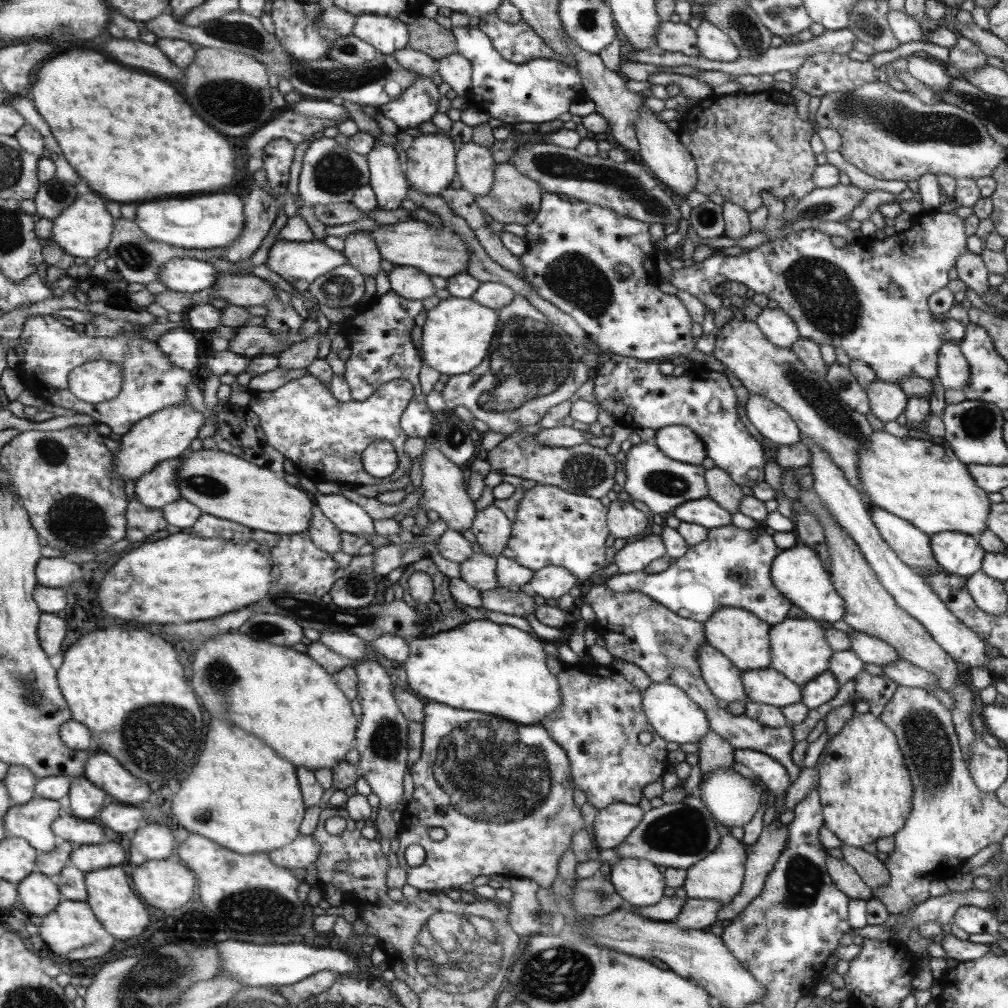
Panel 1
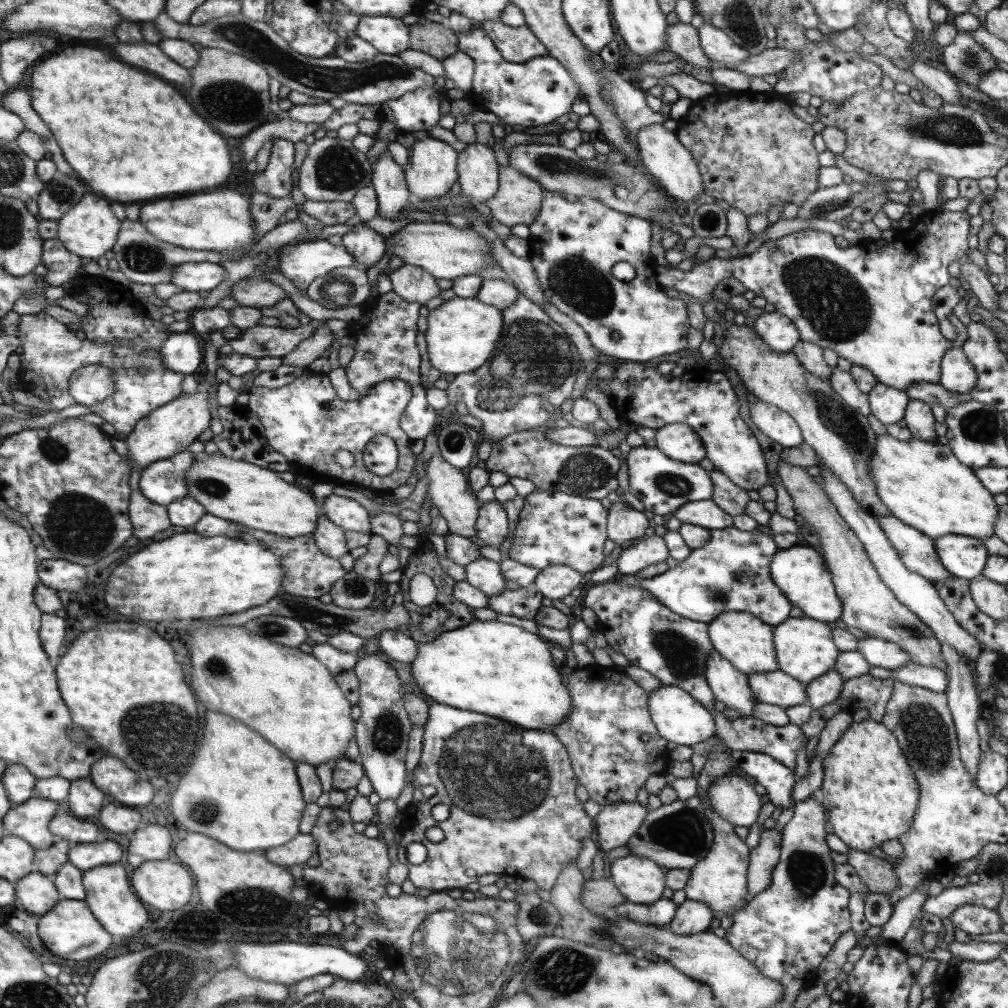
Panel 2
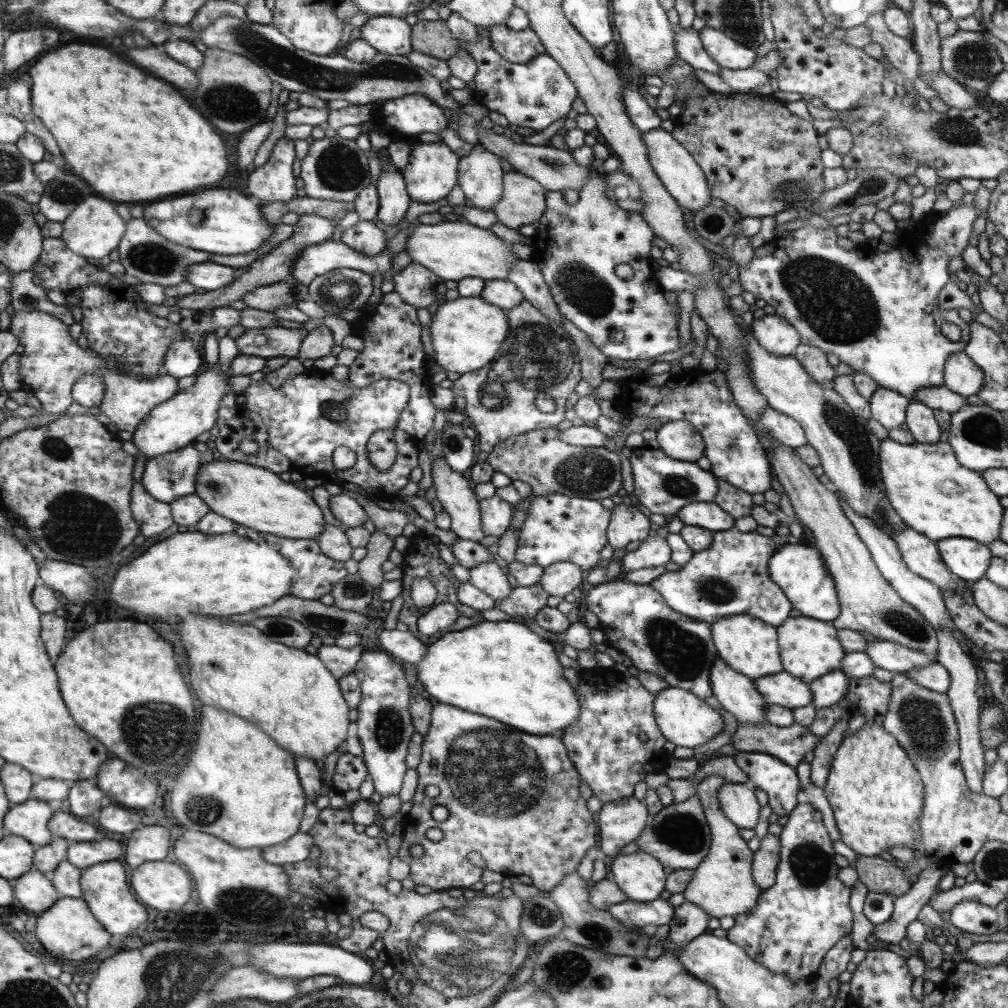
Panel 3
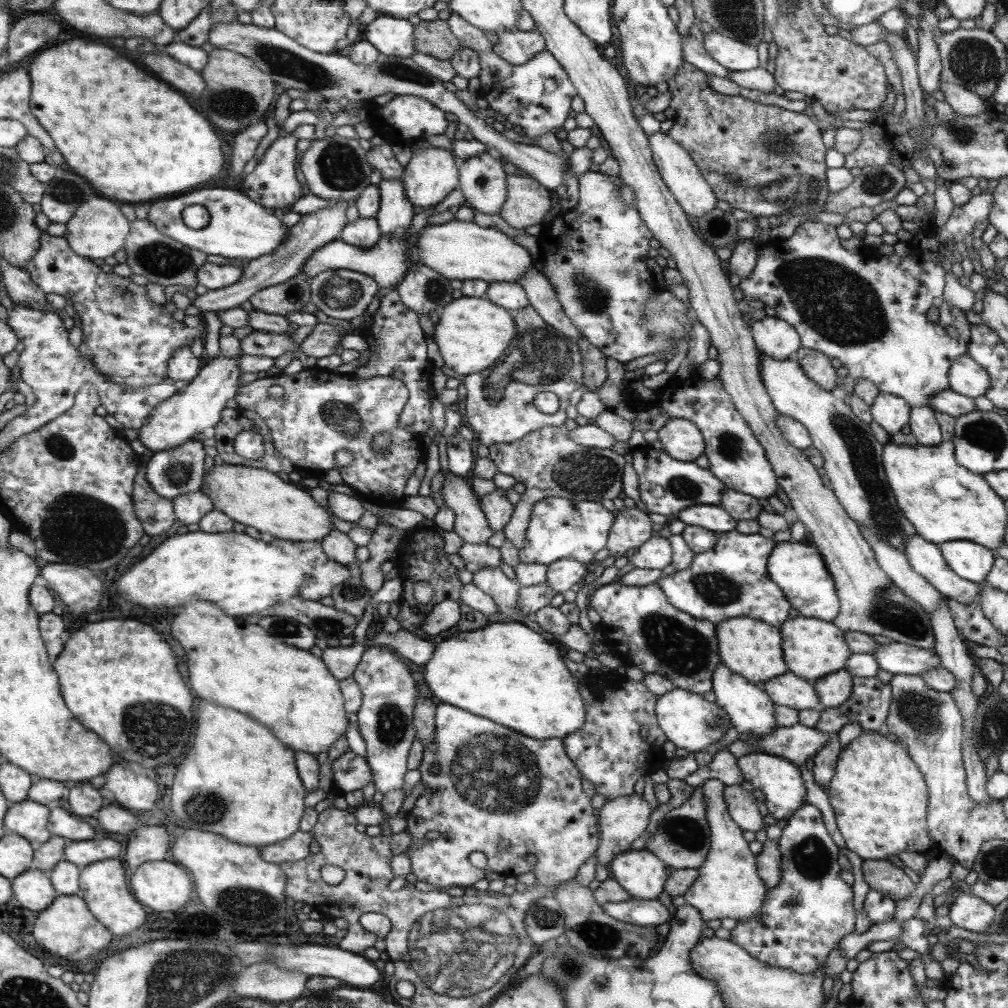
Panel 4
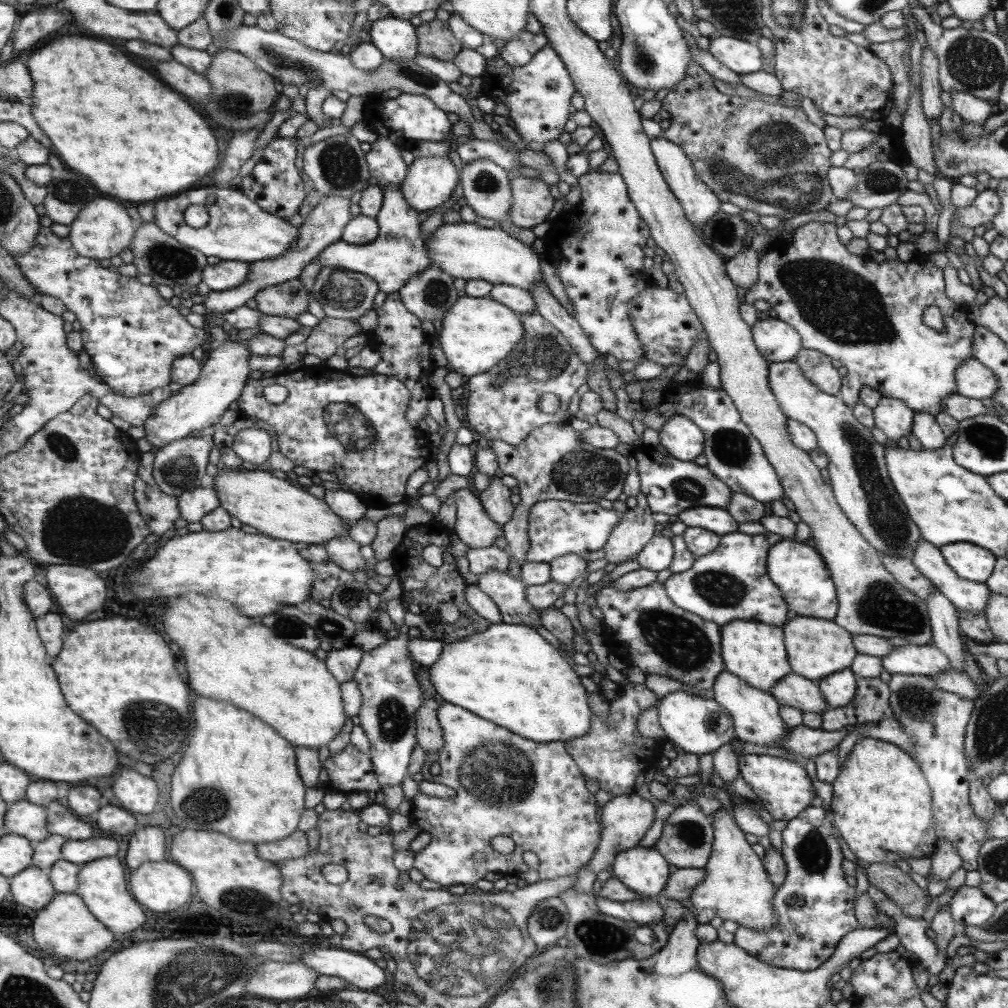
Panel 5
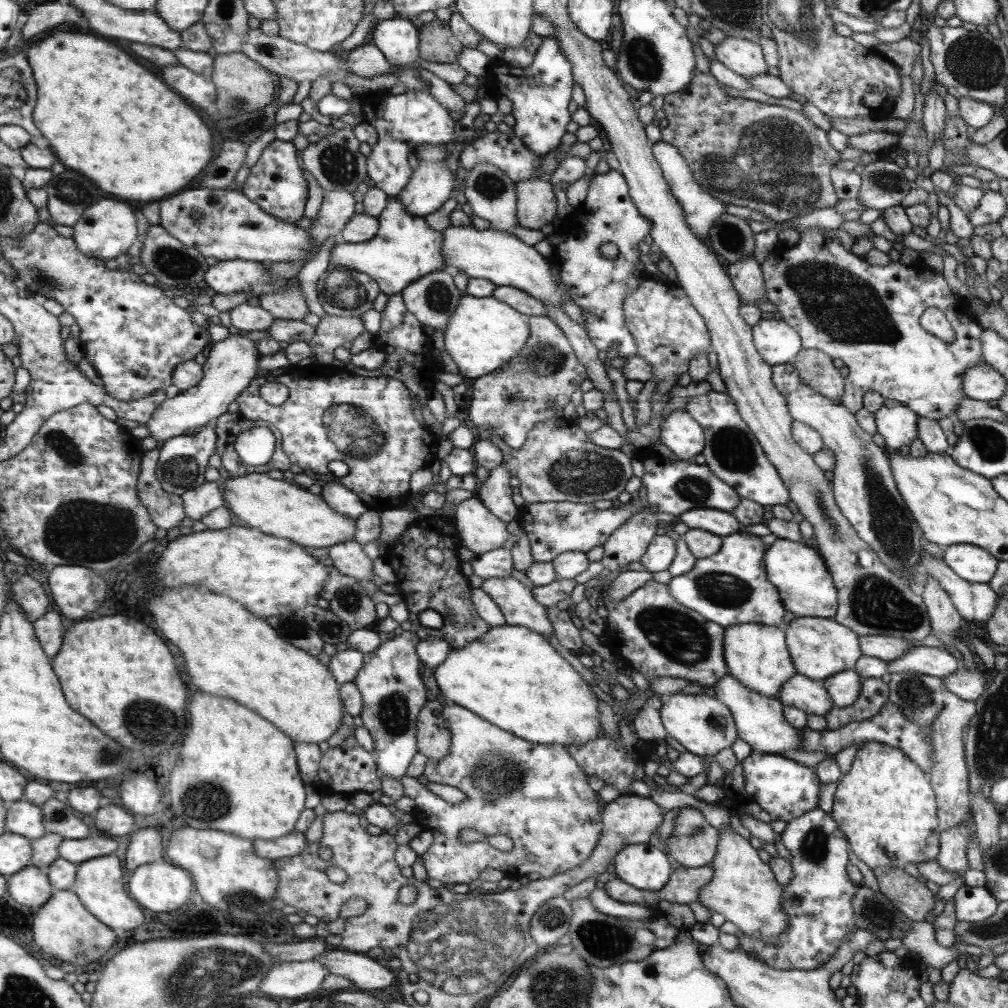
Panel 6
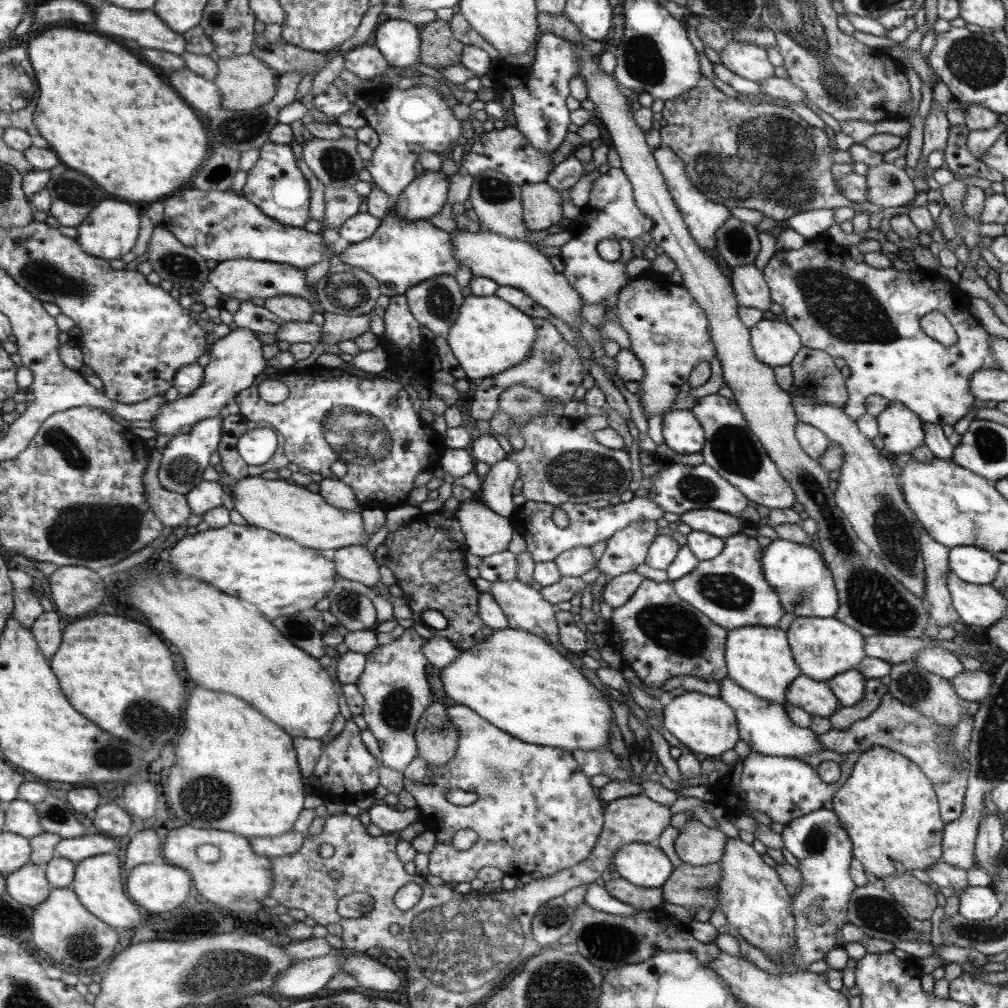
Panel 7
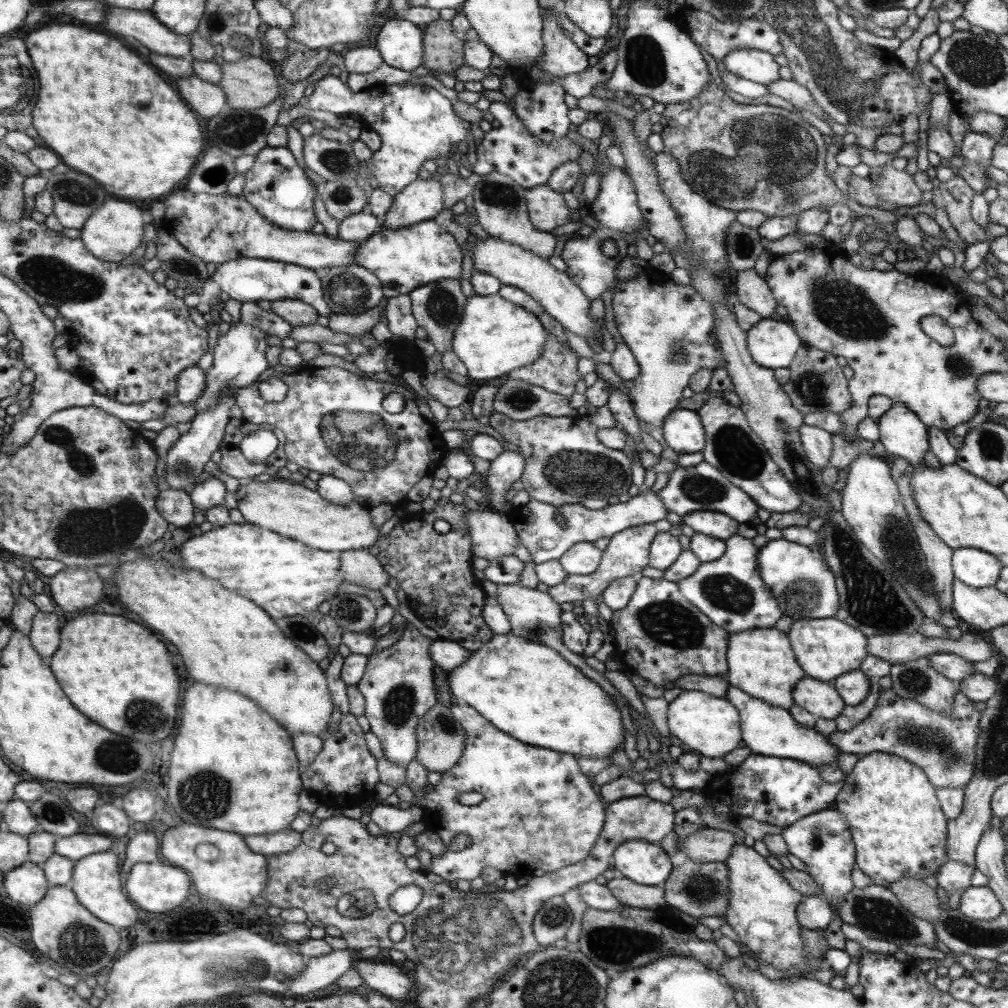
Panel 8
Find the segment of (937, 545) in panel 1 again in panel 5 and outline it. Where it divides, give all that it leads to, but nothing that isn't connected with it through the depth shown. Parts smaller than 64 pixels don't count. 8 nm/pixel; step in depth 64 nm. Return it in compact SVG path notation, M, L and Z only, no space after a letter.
M960 542L938 547L945 564L957 576L974 583L984 583L995 568L996 557L988 549Z

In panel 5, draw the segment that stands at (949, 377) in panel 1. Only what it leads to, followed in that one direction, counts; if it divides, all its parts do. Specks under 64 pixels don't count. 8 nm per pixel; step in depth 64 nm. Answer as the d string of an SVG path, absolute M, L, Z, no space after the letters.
M973 358L965 359L955 372L956 393L965 398L992 398L996 392L995 373Z

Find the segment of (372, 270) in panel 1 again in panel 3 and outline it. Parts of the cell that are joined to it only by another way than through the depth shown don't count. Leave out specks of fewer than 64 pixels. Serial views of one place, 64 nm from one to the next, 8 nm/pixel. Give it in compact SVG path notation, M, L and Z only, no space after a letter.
M358 221L355 226L343 230L339 240L365 257L381 255L386 246L384 233L369 221Z

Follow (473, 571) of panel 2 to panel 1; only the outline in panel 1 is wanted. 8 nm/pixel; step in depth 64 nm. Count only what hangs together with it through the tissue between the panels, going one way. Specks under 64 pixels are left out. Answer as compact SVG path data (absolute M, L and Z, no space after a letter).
M471 553L459 563L460 579L478 591L499 587L495 570L496 559L483 553Z

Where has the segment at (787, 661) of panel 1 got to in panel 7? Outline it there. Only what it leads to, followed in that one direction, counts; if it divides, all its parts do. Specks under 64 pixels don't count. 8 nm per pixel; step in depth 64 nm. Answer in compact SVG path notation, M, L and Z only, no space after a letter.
M795 617L787 630L788 644L801 675L827 681L857 667L864 656L864 637L850 625L833 618Z

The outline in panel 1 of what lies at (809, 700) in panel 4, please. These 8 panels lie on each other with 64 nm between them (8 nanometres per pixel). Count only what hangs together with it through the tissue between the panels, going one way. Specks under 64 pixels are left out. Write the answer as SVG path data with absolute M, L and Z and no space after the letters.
M771 666L741 671L741 685L748 692L748 701L777 708L801 703L803 698L801 686L793 684Z

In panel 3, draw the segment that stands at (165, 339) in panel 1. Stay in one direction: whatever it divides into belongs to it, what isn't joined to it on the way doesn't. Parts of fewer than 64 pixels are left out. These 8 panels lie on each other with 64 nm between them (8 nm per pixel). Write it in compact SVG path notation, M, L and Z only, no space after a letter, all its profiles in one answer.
M191 337L173 340L173 344L169 344L164 356L163 372L178 379L183 376L191 376L199 368L201 361L198 347L196 343L193 343Z

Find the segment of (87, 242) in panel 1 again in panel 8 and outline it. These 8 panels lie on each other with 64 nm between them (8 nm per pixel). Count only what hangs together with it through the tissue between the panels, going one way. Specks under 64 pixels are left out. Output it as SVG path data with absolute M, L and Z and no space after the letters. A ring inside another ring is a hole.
M107 200L87 220L87 224L82 230L81 240L83 240L89 252L95 254L95 257L119 264L125 256L129 256L131 250L135 250L139 246L139 238L141 238L141 232L143 232L141 226L143 226L143 216L141 216L141 210L137 206L121 202L121 200ZM131 232L135 232L135 242L129 242Z

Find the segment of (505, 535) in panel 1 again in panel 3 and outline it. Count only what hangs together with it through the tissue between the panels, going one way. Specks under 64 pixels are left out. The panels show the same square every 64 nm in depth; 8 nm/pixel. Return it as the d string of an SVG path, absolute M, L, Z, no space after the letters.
M497 495L480 500L481 529L484 536L500 537L511 522L511 507Z

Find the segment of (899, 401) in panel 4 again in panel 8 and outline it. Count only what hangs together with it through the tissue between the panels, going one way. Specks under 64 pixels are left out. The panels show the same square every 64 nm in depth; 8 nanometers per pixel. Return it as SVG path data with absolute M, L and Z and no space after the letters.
M894 402L878 418L878 440L883 444L884 454L904 458L910 468L922 467L921 456L928 450L928 426L926 426L906 405Z

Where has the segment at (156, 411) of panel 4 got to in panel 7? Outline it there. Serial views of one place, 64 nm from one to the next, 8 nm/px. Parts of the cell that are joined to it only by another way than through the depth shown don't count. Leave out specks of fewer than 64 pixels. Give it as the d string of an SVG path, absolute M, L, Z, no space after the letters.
M236 328L230 331L225 337L215 339L213 347L209 349L208 362L202 367L204 375L201 384L193 390L192 394L189 393L187 396L173 401L165 401L163 406L159 408L159 412L156 414L155 418L150 420L151 424L153 424L152 429L157 435L175 434L181 426L192 427L202 420L224 413L224 407L233 401L241 391L249 388L249 386L253 384L255 377L267 366L267 361L264 359L263 355L263 348L263 344L255 338L255 333L248 329Z

